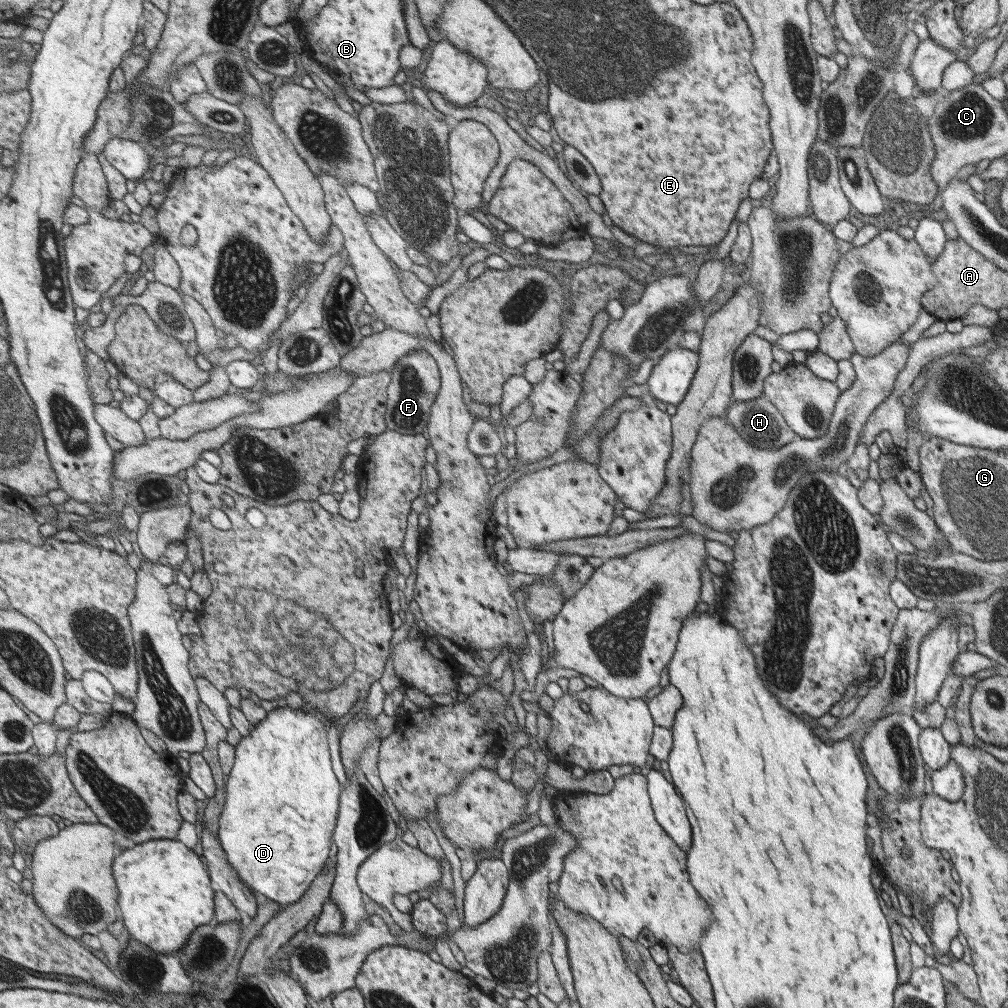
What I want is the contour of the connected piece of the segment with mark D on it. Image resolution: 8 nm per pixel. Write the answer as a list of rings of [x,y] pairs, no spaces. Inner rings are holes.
[[[299,708],[273,709],[267,718],[236,746],[233,770],[227,779],[227,803],[219,820],[219,840],[233,868],[253,891],[285,906],[304,898],[329,860],[331,840],[340,822],[341,782],[331,764],[329,734],[325,722]]]

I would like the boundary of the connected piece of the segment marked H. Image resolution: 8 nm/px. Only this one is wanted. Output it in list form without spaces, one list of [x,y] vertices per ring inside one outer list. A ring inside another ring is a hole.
[[[763,395],[748,401],[731,402],[724,417],[741,439],[757,448],[778,449],[796,435]]]

